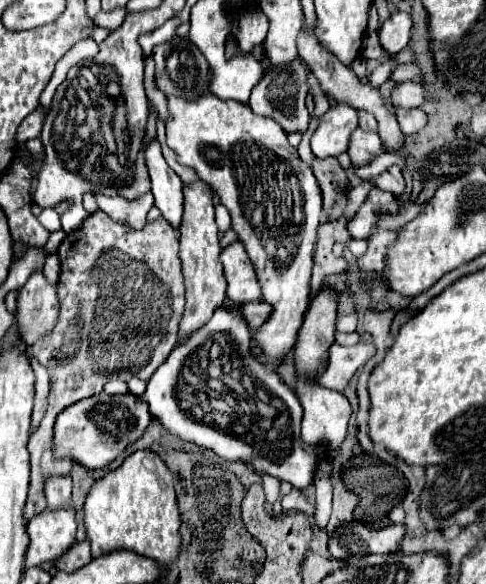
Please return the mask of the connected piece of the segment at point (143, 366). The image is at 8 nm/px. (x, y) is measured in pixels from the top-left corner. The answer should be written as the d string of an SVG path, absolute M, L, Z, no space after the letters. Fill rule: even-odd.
M93 213L85 219L81 229L69 233L57 251L61 259L61 275L57 283L59 297L59 321L55 333L33 347L35 359L47 369L51 379L51 391L47 399L47 411L39 429L29 437L29 463L31 463L31 483L29 493L45 493L45 481L53 475L71 473L69 459L55 459L51 455L51 433L55 417L67 407L85 397L101 393L105 383L117 375L121 381L129 381L131 375L147 381L161 363L165 363L169 351L177 343L179 321L185 305L185 289L179 261L179 233L171 231L171 225L159 217L157 221L145 225L139 231L113 223L105 213Z

